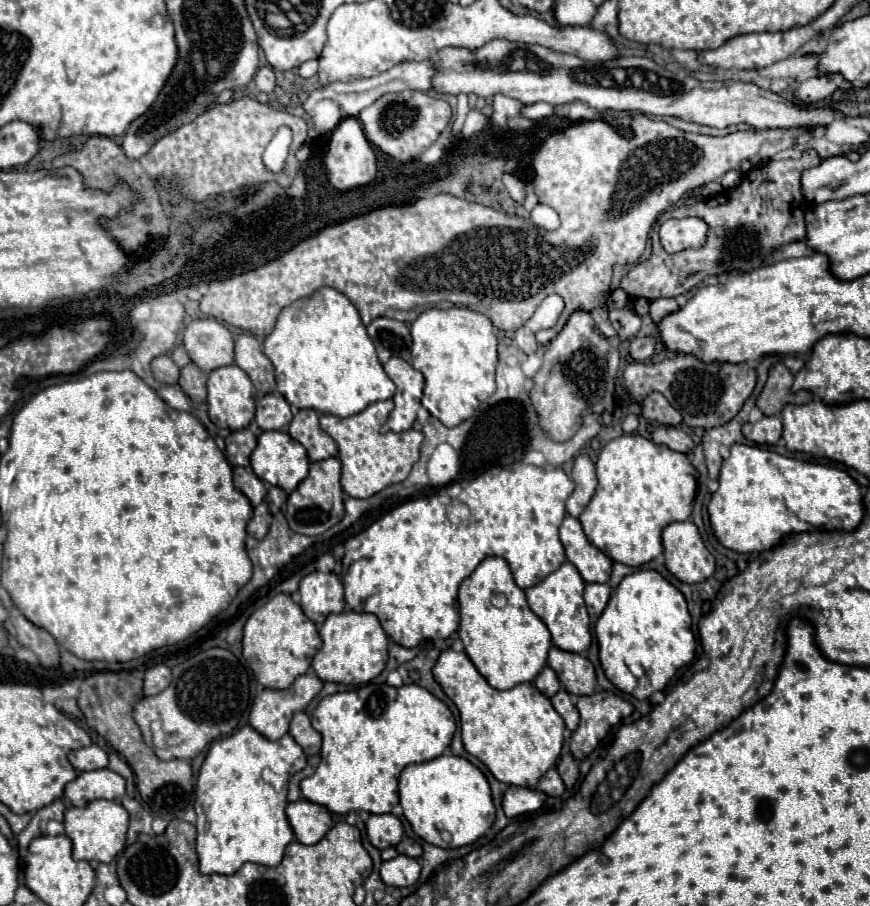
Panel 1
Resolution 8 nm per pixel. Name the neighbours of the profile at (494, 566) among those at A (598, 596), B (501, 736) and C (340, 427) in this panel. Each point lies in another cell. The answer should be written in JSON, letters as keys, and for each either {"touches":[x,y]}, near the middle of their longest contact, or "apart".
{"A":"apart","B":{"touches":[486,679]},"C":"apart"}

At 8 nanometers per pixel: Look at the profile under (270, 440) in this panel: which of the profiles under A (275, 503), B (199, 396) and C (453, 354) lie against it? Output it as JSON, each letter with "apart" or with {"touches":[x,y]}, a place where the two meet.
{"A":{"touches":[280,488]},"B":"apart","C":"apart"}

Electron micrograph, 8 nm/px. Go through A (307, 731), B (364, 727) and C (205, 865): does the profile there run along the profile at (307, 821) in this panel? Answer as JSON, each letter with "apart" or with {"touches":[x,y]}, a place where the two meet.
{"A":"apart","B":{"touches":[317,804]},"C":{"touches":[288,821]}}

